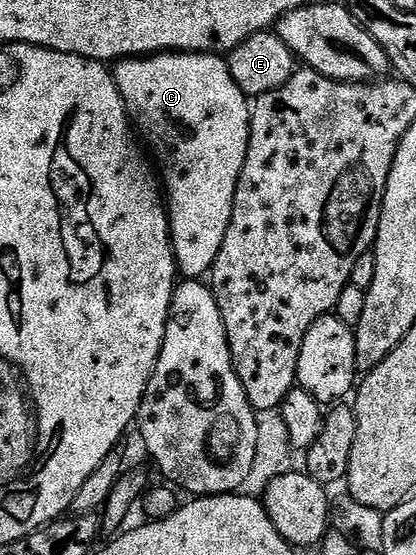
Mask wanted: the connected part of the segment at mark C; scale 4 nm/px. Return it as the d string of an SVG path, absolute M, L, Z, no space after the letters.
M167 52L135 56L113 67L114 83L126 105L137 133L146 137L153 161L162 169L160 182L170 216L170 242L174 245L174 260L181 277L202 280L214 268L216 256L224 244L236 196L236 184L248 156L251 103L248 95L232 80L225 57L217 54L187 54Z

